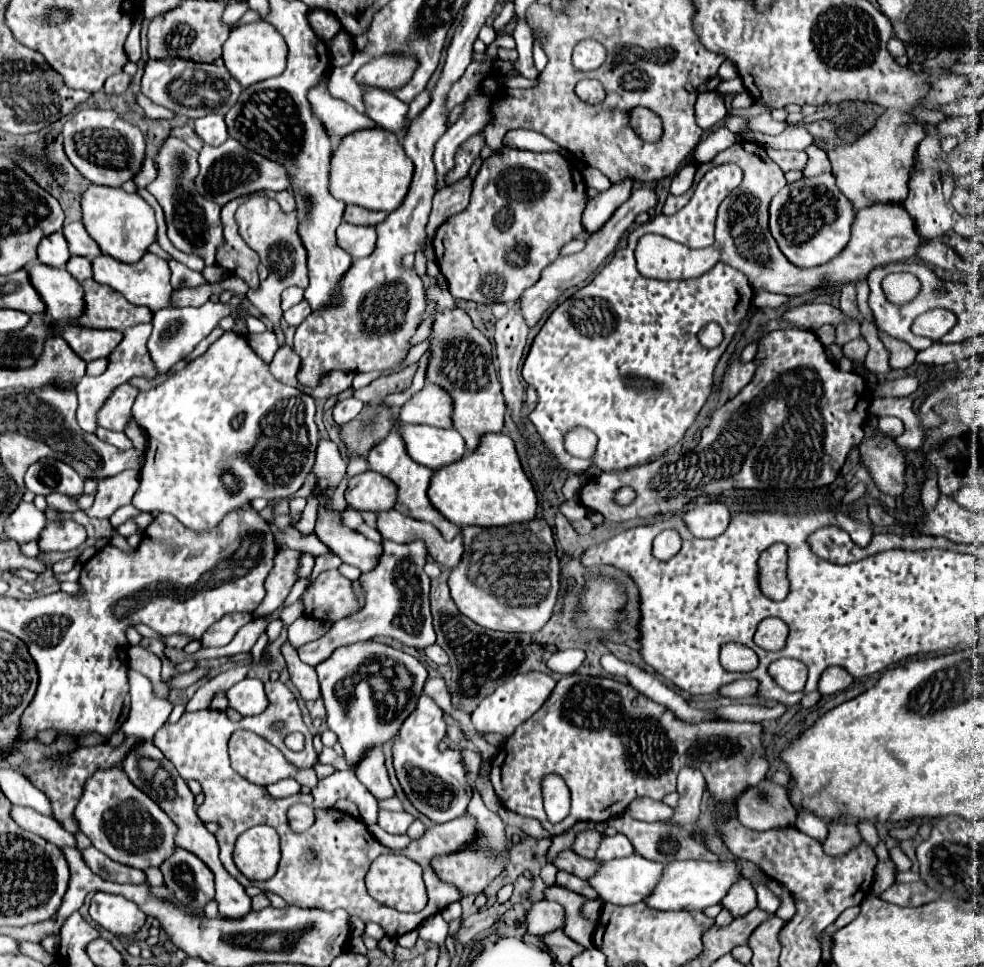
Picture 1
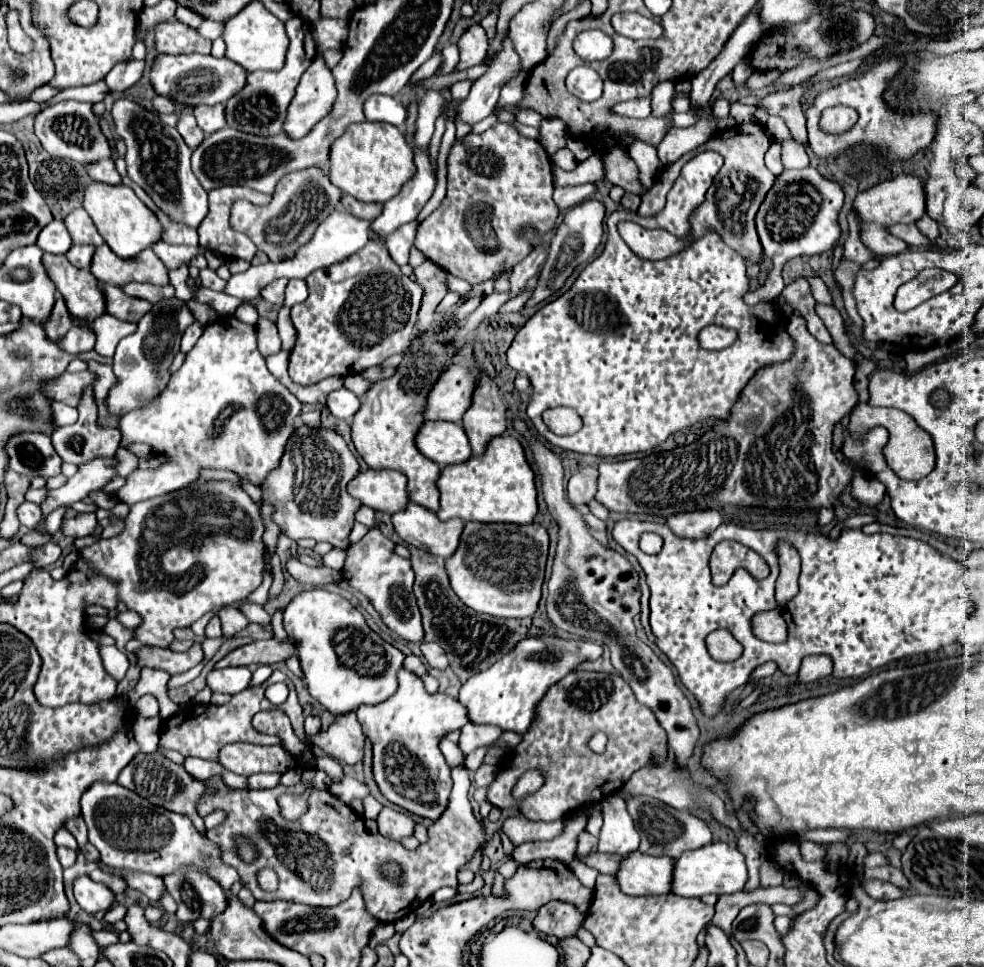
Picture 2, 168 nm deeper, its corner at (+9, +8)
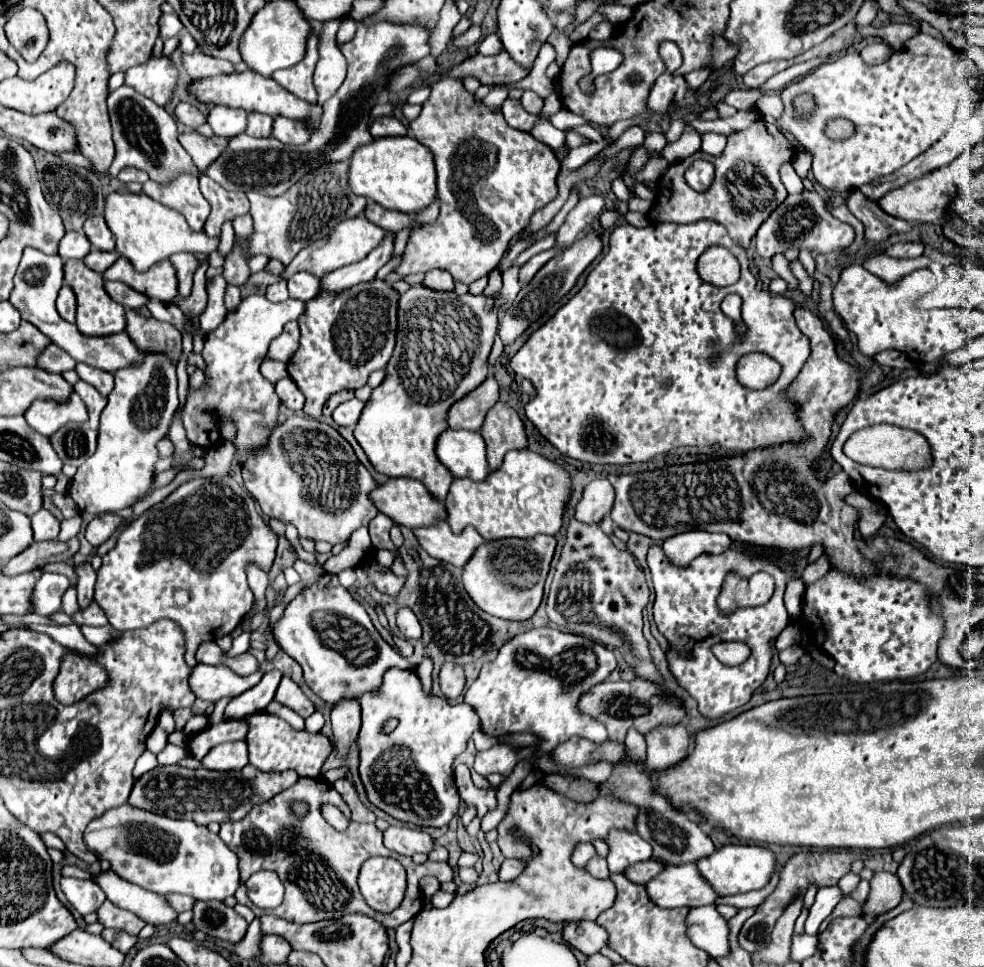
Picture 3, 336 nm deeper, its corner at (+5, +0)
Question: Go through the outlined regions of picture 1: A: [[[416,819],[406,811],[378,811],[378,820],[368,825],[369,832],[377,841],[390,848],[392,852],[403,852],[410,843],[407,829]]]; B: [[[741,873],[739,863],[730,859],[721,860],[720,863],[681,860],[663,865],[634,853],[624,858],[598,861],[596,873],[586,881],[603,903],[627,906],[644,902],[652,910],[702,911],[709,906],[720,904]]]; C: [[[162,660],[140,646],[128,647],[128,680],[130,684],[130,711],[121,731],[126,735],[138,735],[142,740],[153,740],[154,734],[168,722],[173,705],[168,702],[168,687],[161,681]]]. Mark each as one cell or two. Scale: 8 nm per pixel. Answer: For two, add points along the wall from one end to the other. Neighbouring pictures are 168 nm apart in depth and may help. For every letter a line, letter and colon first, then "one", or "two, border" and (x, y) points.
A: two, border (376, 823), (389, 833), (406, 833)
B: two, border (664, 865), (652, 890), (642, 901)
C: two, border (128, 667), (130, 666), (142, 673), (152, 683), (153, 692), (159, 697), (166, 699)

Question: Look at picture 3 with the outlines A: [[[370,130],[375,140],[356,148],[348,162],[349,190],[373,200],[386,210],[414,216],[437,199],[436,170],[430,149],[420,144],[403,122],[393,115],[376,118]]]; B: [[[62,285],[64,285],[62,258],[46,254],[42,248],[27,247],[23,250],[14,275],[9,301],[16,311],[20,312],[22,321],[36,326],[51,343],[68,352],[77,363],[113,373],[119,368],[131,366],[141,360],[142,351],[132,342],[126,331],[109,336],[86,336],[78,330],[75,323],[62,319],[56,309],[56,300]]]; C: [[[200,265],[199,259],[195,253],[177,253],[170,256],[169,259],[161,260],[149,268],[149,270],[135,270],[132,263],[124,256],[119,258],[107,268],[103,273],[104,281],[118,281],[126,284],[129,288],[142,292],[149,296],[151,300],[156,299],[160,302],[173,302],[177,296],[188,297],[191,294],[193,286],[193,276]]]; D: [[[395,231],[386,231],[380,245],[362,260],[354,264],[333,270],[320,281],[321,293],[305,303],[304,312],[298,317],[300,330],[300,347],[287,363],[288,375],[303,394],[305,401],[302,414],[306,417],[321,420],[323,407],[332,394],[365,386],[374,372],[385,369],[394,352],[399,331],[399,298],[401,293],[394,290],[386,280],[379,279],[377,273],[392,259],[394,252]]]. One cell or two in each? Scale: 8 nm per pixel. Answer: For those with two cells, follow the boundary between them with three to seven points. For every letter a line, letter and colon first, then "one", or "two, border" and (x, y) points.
A: two, border (409, 132), (404, 135), (387, 135), (375, 139)
B: one
C: two, border (169, 258), (169, 262), (175, 271), (177, 292), (179, 294)
D: two, border (376, 278), (360, 282), (346, 289), (321, 291)

